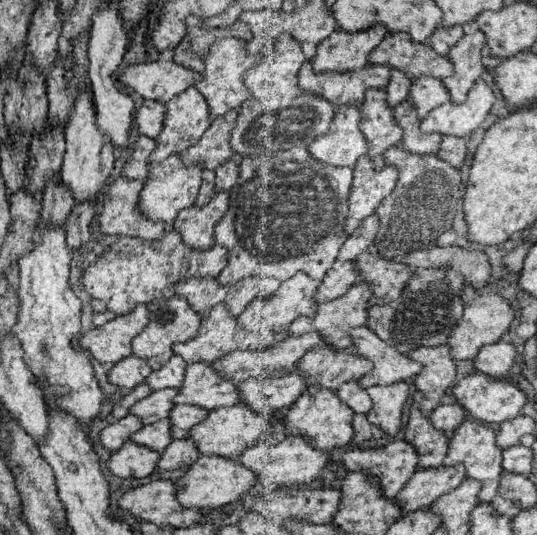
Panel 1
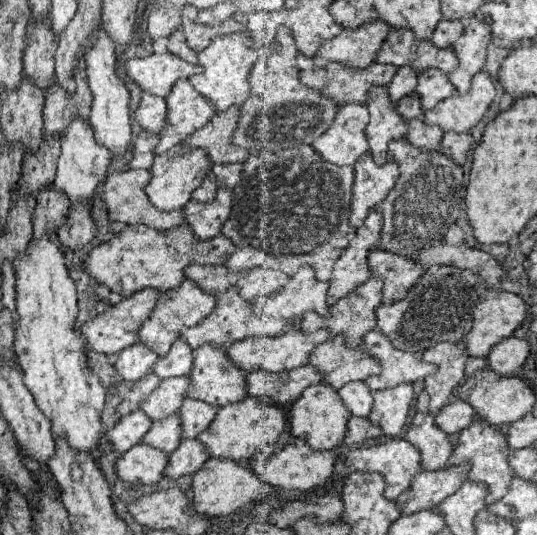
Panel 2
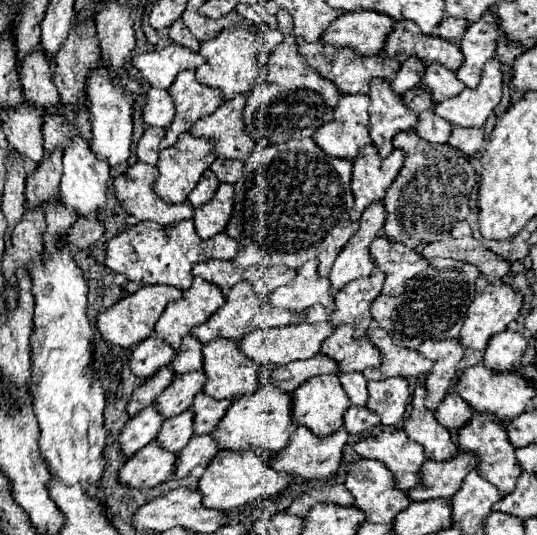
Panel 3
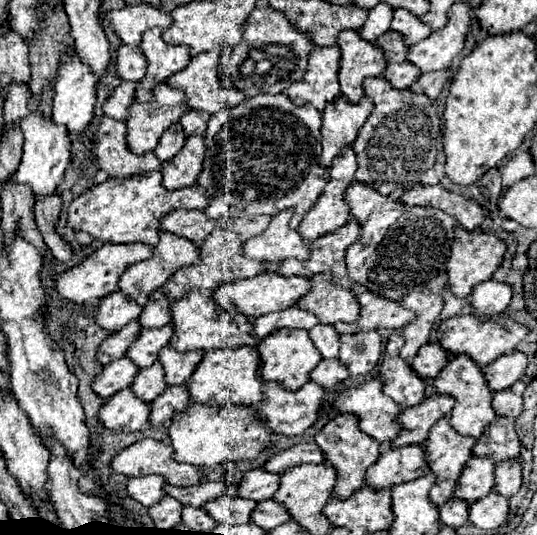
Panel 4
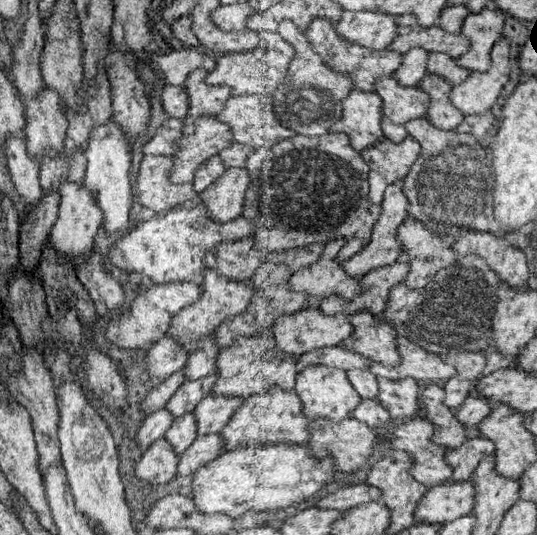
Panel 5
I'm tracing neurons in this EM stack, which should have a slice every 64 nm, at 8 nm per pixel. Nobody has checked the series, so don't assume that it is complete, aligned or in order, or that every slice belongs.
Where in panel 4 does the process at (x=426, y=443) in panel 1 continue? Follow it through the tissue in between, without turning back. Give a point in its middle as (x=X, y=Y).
(x=408, y=389)

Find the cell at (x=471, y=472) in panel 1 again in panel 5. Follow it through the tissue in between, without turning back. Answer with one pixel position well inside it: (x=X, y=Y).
(x=516, y=451)

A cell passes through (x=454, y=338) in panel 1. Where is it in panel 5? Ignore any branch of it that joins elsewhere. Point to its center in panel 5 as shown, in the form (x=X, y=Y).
(x=518, y=314)

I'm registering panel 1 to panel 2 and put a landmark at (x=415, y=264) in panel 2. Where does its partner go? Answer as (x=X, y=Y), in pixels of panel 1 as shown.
(x=414, y=261)

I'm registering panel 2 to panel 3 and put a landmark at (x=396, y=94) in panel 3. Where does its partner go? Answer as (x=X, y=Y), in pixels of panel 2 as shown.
(x=397, y=96)

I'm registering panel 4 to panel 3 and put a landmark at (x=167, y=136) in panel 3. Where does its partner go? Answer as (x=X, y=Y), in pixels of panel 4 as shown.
(x=131, y=93)

